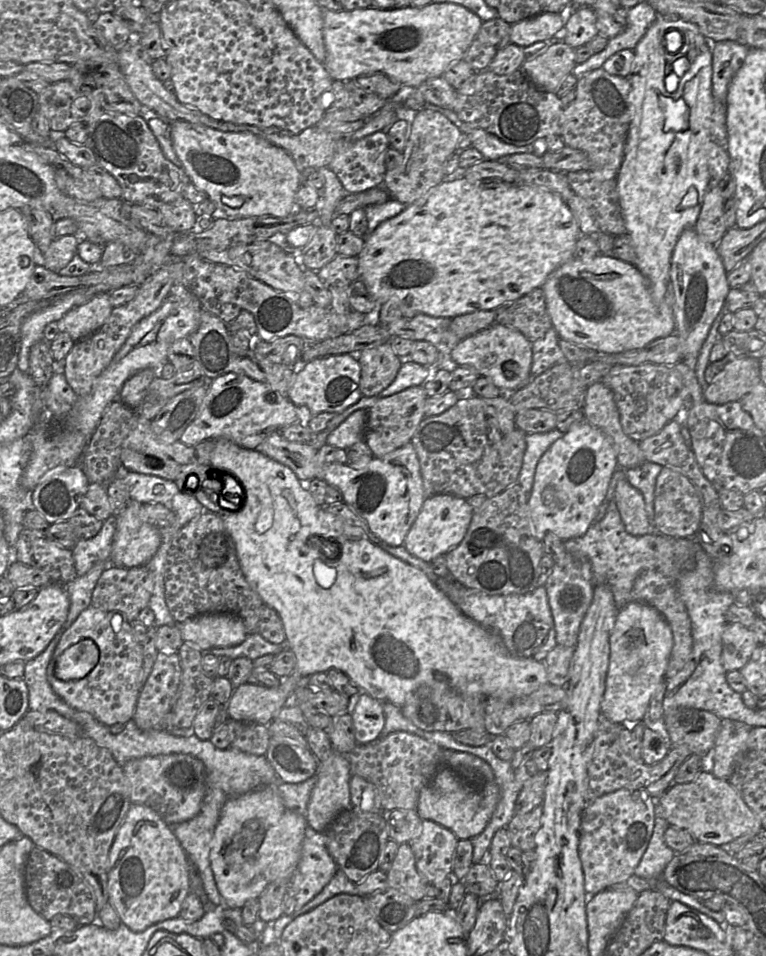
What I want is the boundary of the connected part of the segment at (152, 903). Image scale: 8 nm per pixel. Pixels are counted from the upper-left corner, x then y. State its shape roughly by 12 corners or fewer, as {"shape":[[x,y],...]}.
{"shape":[[133,803],[109,851],[109,902],[133,932],[178,917],[188,857]]}

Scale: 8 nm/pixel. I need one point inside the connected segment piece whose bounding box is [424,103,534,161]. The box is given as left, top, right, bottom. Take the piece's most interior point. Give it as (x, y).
(490, 146)

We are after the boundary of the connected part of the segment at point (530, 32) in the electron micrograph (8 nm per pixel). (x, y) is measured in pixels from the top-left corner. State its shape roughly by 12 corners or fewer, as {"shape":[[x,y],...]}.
{"shape":[[565,12],[511,25],[510,42],[527,47],[561,33]]}

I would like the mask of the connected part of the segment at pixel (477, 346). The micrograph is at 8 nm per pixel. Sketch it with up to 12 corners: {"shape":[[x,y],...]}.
{"shape":[[496,321],[449,355],[502,391],[532,379],[532,341]]}

